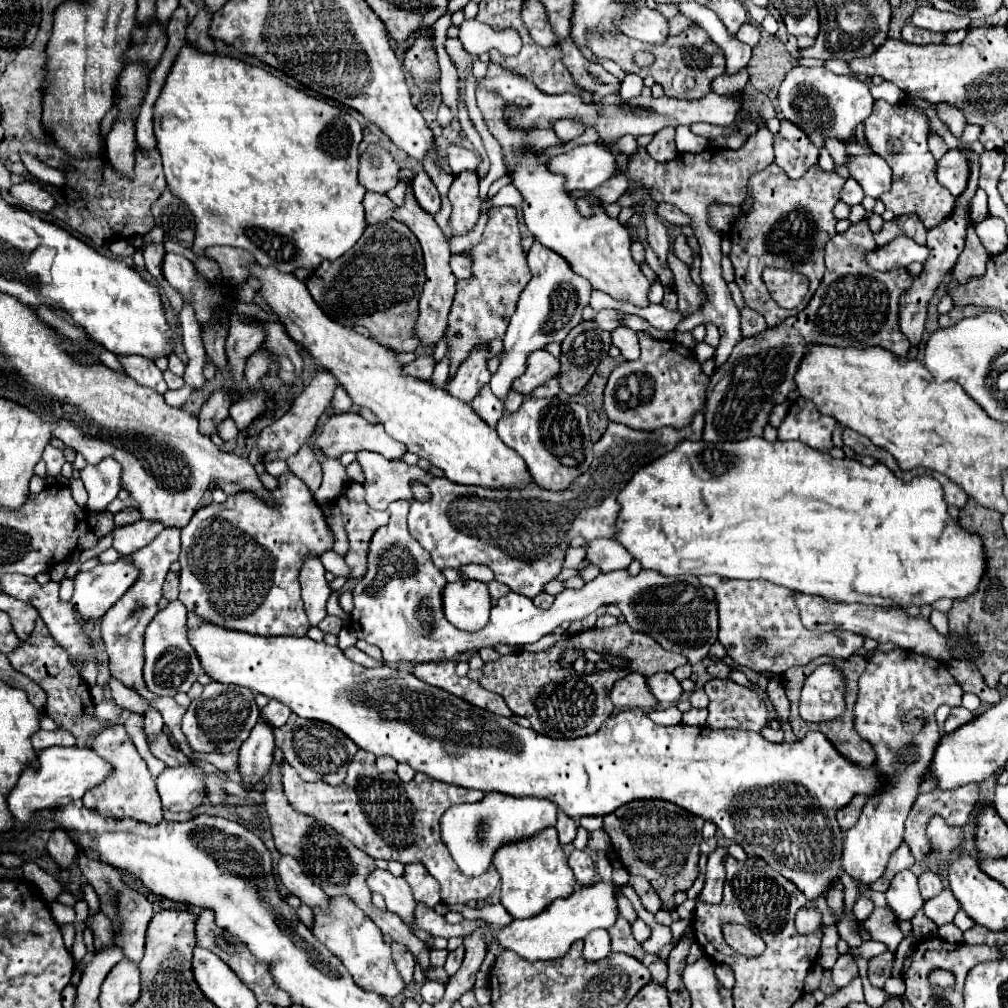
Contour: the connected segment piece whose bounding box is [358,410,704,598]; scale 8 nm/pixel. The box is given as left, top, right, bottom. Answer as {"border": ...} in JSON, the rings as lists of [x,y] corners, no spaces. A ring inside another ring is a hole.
{"border":[[[700,410],[692,422],[680,430],[672,430],[666,426],[664,430],[632,430],[624,424],[610,424],[604,436],[594,444],[596,462],[590,466],[588,472],[584,472],[580,478],[576,478],[574,486],[568,488],[564,494],[556,494],[550,490],[540,488],[538,484],[530,484],[522,490],[488,490],[480,486],[460,486],[454,482],[448,482],[448,478],[432,476],[430,472],[408,466],[402,460],[386,460],[382,454],[376,452],[358,452],[358,462],[366,474],[366,502],[374,510],[386,510],[386,504],[394,500],[410,500],[410,514],[408,514],[408,530],[410,534],[432,554],[432,560],[438,570],[444,568],[460,568],[464,564],[484,564],[494,572],[494,578],[502,584],[506,584],[512,592],[518,592],[522,596],[534,598],[542,592],[542,586],[556,578],[556,574],[562,570],[562,560],[568,550],[568,544],[572,538],[582,536],[586,542],[594,538],[616,538],[616,518],[620,512],[618,494],[620,490],[630,482],[630,478],[642,468],[654,462],[656,458],[672,452],[680,442],[684,440],[702,440],[704,432],[704,412]],[[418,480],[426,484],[432,490],[430,502],[416,502],[412,500],[412,482]]]}

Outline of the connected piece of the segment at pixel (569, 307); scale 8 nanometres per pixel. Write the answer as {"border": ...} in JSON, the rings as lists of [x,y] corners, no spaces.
{"border":[[[534,242],[534,246],[528,252],[528,264],[532,270],[532,280],[520,294],[518,308],[512,314],[508,330],[502,338],[504,346],[500,366],[490,380],[490,390],[502,402],[506,400],[512,382],[526,372],[528,354],[542,350],[550,342],[562,342],[568,336],[568,332],[582,320],[582,310],[590,302],[592,292],[592,286],[586,282],[586,278],[572,272],[568,262],[564,262],[564,258],[548,250],[546,246],[540,246],[538,242]]]}

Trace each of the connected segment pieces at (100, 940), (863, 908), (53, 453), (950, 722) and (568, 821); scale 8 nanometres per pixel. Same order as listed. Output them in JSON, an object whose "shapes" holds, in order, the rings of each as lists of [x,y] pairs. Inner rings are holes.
{"shapes":[[[[98,910],[90,920],[88,928],[94,934],[94,946],[96,950],[102,950],[102,946],[108,946],[112,942],[112,922],[106,918],[102,910]]],[[[860,896],[856,900],[856,906],[854,906],[854,916],[858,918],[858,922],[864,922],[872,914],[872,910],[874,910],[872,900],[868,900],[866,896]]],[[[46,446],[46,448],[44,448],[42,460],[44,460],[46,466],[48,466],[48,476],[50,476],[50,478],[56,478],[56,476],[60,474],[60,470],[62,470],[62,464],[66,462],[66,460],[64,460],[64,454],[62,454],[58,448],[54,448],[54,446]]],[[[956,706],[956,708],[952,708],[952,712],[950,712],[950,716],[948,716],[946,724],[944,724],[944,732],[946,732],[946,734],[956,732],[956,730],[962,728],[964,724],[968,724],[972,718],[974,718],[974,714],[972,714],[970,710],[966,710],[966,708],[962,708],[962,706]]],[[[564,812],[558,814],[556,830],[558,830],[558,836],[560,836],[560,844],[562,846],[574,842],[574,838],[576,838],[576,822],[568,814],[564,814]]]]}

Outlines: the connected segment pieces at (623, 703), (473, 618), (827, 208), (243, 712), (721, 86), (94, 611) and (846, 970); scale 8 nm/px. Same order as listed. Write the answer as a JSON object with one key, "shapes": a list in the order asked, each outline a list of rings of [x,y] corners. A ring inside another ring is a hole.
{"shapes":[[[[628,674],[620,678],[612,692],[610,700],[616,708],[642,708],[642,710],[652,710],[658,706],[656,698],[648,694],[648,686],[644,686],[646,678],[642,674]]],[[[458,580],[450,582],[442,590],[444,616],[460,630],[480,630],[488,624],[490,594],[484,582]]],[[[770,164],[768,168],[750,176],[748,194],[752,194],[754,204],[752,208],[746,208],[746,204],[740,206],[740,216],[730,230],[730,260],[734,266],[734,282],[740,286],[746,306],[762,314],[768,328],[776,328],[788,316],[802,312],[816,292],[824,276],[824,246],[832,236],[836,236],[832,208],[838,202],[838,194],[844,182],[846,178],[838,176],[836,172],[824,172],[818,164],[814,164],[798,180],[790,180],[776,164]],[[764,268],[784,268],[804,274],[810,280],[810,288],[804,300],[792,310],[780,308],[766,290],[762,280]]],[[[210,682],[208,686],[204,686],[200,698],[192,700],[192,704],[188,706],[182,718],[182,732],[196,752],[232,752],[242,746],[258,718],[258,706],[252,690]]],[[[742,70],[734,76],[728,76],[728,74],[722,74],[718,76],[714,82],[712,82],[712,90],[720,96],[726,96],[726,94],[734,94],[734,92],[740,92],[748,82],[748,72]]],[[[124,556],[112,564],[98,564],[92,570],[76,574],[76,578],[74,578],[76,588],[74,588],[74,596],[70,602],[76,608],[76,612],[84,624],[96,622],[98,618],[102,618],[108,612],[108,608],[112,608],[122,598],[122,594],[132,586],[132,582],[136,582],[136,578],[138,578],[138,570],[134,566],[128,566]]],[[[842,954],[842,956],[836,960],[834,968],[832,968],[832,980],[834,980],[834,984],[836,984],[838,988],[844,988],[844,986],[848,986],[854,978],[858,978],[858,964],[856,964],[856,960],[854,960],[852,956],[848,956],[848,954]]]]}

